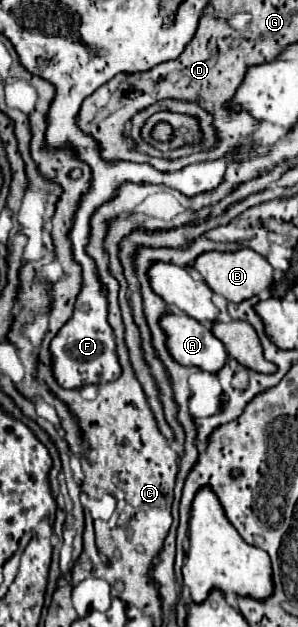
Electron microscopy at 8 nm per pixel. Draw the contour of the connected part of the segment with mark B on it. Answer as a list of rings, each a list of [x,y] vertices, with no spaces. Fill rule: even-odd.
[[[241,248],[235,252],[217,252],[217,250],[203,252],[193,260],[191,266],[203,276],[203,280],[207,282],[207,286],[213,292],[225,296],[229,302],[241,302],[263,290],[269,290],[269,286],[273,282],[271,264],[251,248]]]

